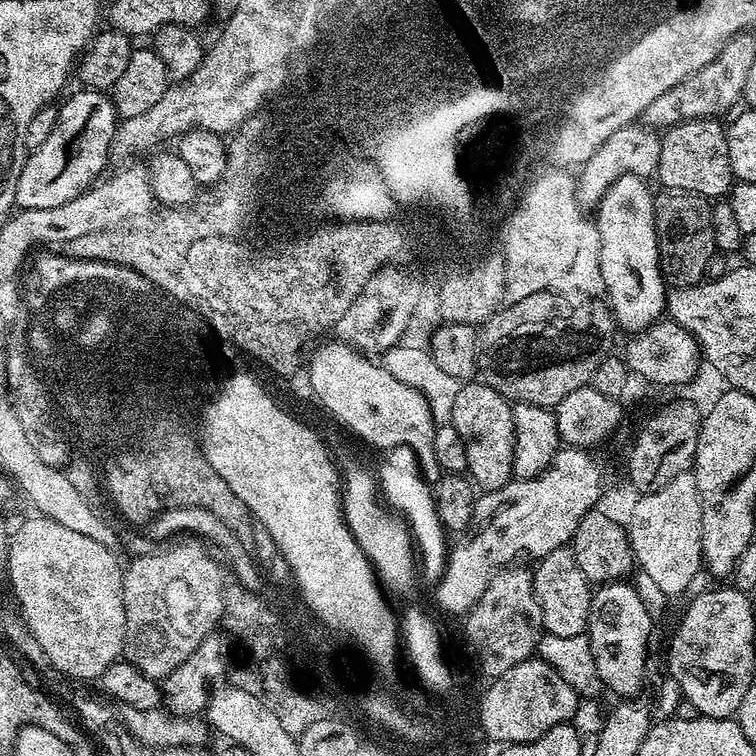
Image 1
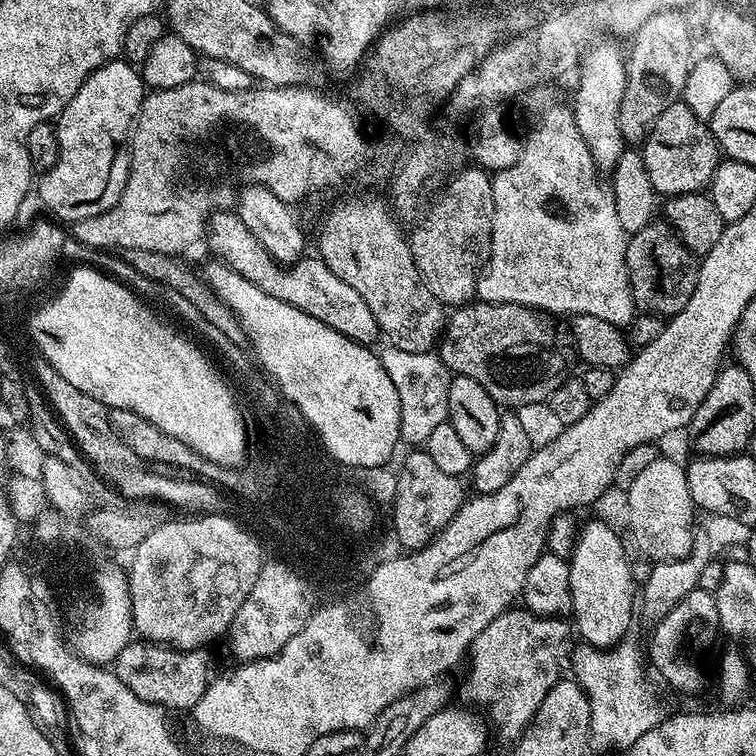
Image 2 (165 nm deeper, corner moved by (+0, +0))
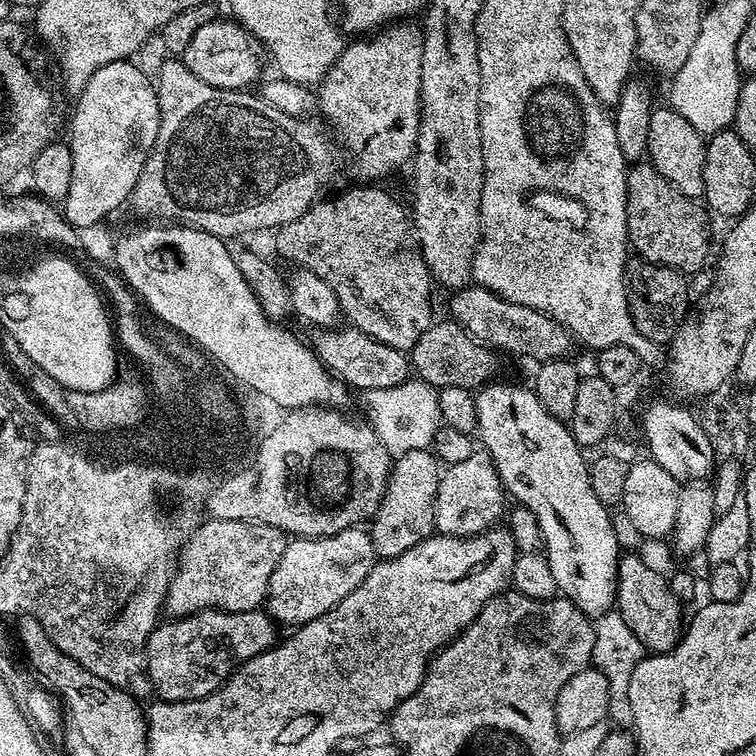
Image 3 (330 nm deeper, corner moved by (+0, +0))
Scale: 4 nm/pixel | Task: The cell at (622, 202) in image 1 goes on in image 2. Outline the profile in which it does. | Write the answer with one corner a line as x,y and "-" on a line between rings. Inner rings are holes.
605,46
595,49
583,61
578,70
580,86
576,90
576,104
574,103
578,134
582,134
597,169
607,174
617,167
626,151
626,141
620,129
620,107
626,94
628,69
621,53
619,56
612,48
614,47

